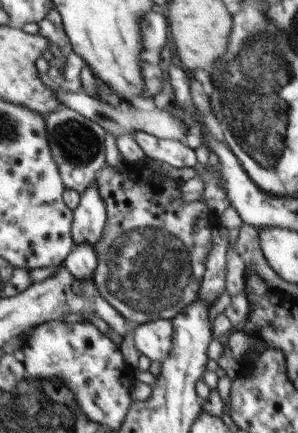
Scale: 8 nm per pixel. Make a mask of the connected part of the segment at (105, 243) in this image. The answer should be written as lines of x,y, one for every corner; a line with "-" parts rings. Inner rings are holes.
140,162
140,173
133,173
133,166
122,173
105,165
96,179
101,198
105,200
106,225
100,241
93,245
97,255
97,268
93,281
100,295
126,321
145,324
154,320
172,320
183,309
194,303
206,271
206,260
212,249
212,230
217,215
204,199
187,202
181,192
181,183
168,176
159,177

